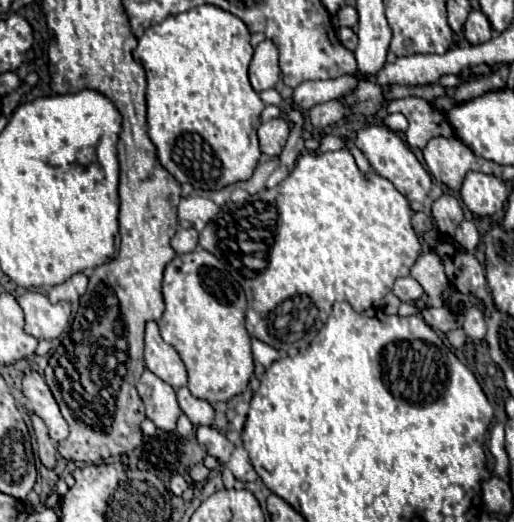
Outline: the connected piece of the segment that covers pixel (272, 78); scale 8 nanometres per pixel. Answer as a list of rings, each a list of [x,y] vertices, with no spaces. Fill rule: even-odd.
[[[264,40],[256,46],[254,58],[250,62],[250,84],[256,92],[274,88],[274,84],[280,78],[280,66],[278,66],[278,48]]]

